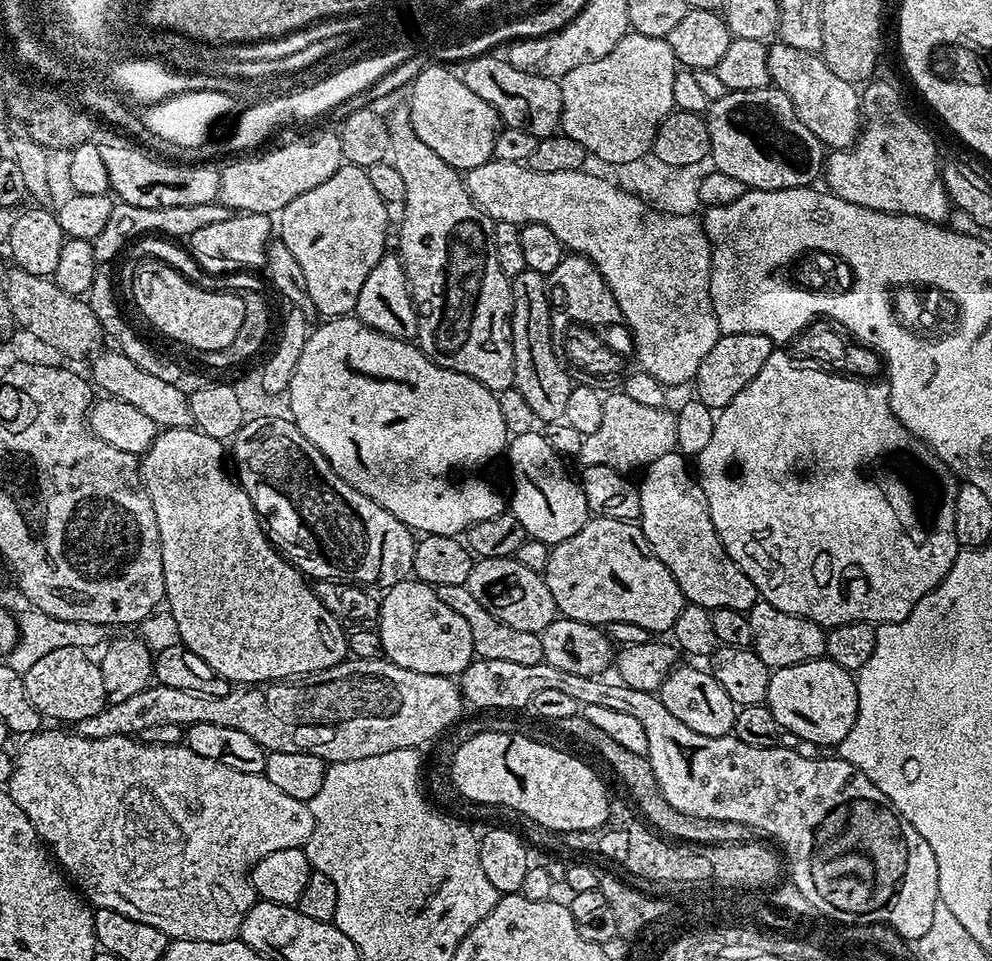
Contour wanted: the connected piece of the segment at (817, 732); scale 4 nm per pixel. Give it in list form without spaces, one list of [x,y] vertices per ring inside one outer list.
[[[827,658],[777,668],[770,678],[766,703],[785,733],[793,732],[808,744],[838,746],[850,734],[858,714],[856,676]]]

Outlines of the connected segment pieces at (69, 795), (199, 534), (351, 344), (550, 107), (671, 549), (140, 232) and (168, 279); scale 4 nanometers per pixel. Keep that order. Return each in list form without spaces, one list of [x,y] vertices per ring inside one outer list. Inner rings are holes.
[[[41,730],[32,733],[21,743],[24,745],[21,746],[20,753],[15,753],[12,776],[8,779],[6,791],[9,798],[22,808],[22,813],[29,818],[60,868],[72,880],[76,879],[75,887],[82,893],[83,899],[93,909],[114,910],[118,914],[126,914],[126,918],[134,922],[146,922],[146,926],[162,930],[162,934],[172,940],[226,942],[237,939],[242,918],[255,906],[258,899],[250,879],[252,868],[259,860],[264,860],[266,854],[274,854],[274,850],[303,848],[312,836],[316,822],[307,803],[298,798],[290,798],[290,794],[282,794],[282,790],[278,790],[278,786],[274,786],[274,782],[267,780],[263,774],[242,774],[242,770],[230,770],[230,766],[222,766],[222,762],[214,762],[214,758],[202,758],[202,754],[194,754],[194,750],[183,743],[146,744],[143,739],[131,736],[86,738],[79,736],[74,730],[64,731],[68,732]]]
[[[166,428],[157,431],[154,442],[149,446],[142,460],[142,480],[152,498],[154,514],[158,518],[158,534],[162,542],[162,574],[164,575],[164,598],[167,611],[176,623],[176,634],[179,643],[186,645],[198,658],[210,662],[222,678],[226,678],[236,686],[259,686],[277,680],[286,680],[298,676],[309,676],[311,672],[321,672],[334,667],[349,655],[348,636],[340,629],[341,621],[324,607],[316,596],[313,585],[309,583],[303,572],[285,560],[272,543],[260,515],[254,510],[250,498],[239,483],[224,469],[226,464],[226,448],[221,441],[208,436],[200,428]]]
[[[355,315],[328,318],[323,323],[321,328],[313,327],[308,333],[305,349],[302,350],[302,356],[289,382],[286,399],[288,398],[288,408],[292,411],[291,419],[298,426],[298,430],[302,430],[302,434],[310,442],[314,442],[314,446],[318,446],[318,450],[330,462],[338,478],[354,486],[354,490],[366,494],[366,498],[378,502],[378,506],[390,510],[390,514],[394,514],[394,518],[401,520],[407,528],[430,536],[459,537],[467,532],[470,526],[494,518],[498,513],[505,511],[505,497],[503,500],[496,493],[495,486],[484,477],[484,467],[487,466],[488,459],[499,448],[501,451],[510,439],[506,430],[506,422],[502,422],[502,410],[498,410],[497,393],[491,392],[489,388],[482,386],[482,382],[466,374],[458,374],[454,370],[446,370],[438,366],[427,354],[420,351],[415,343],[390,338],[386,334],[367,328],[362,321],[356,319]]]
[[[485,54],[469,59],[459,69],[458,75],[482,102],[489,104],[499,119],[509,128],[526,130],[526,134],[534,134],[537,140],[545,140],[561,131],[560,111],[562,110],[562,94],[560,80],[551,80],[538,74],[526,74],[526,70],[514,70],[510,62],[499,55]]]
[[[673,450],[662,454],[643,473],[644,481],[639,481],[640,501],[642,510],[640,511],[639,526],[644,532],[644,536],[650,542],[652,552],[670,570],[670,574],[678,582],[680,592],[685,601],[690,604],[697,604],[706,609],[729,608],[739,612],[747,612],[758,602],[758,593],[754,582],[745,572],[735,564],[726,554],[726,550],[720,541],[718,530],[714,530],[714,522],[710,518],[710,506],[706,502],[706,494],[702,490],[699,479],[687,472],[689,461],[681,456],[679,452]]]
[[[118,202],[113,205],[105,229],[102,230],[102,233],[98,234],[98,238],[93,240],[92,249],[95,252],[97,263],[104,264],[104,262],[114,259],[118,252],[127,243],[128,246],[134,239],[154,233],[174,240],[180,240],[187,238],[187,236],[194,233],[201,226],[206,226],[213,222],[224,222],[227,218],[234,215],[231,208],[219,202],[202,203],[197,206],[186,206],[183,202],[154,205],[138,202],[131,204]]]
[[[148,258],[141,264],[135,269],[135,272],[130,277],[130,283],[132,283],[132,296],[136,299],[136,304],[140,307],[141,314],[144,315],[145,318],[148,319],[149,322],[152,323],[162,335],[169,336],[170,339],[177,340],[178,343],[185,344],[188,348],[213,348],[213,350],[219,350],[222,348],[228,348],[230,346],[230,342],[234,342],[234,338],[238,334],[238,330],[242,330],[242,314],[244,313],[243,295],[237,294],[237,296],[235,296],[235,294],[232,293],[235,291],[232,290],[209,290],[207,287],[194,284],[191,280],[184,277],[182,273],[173,269],[171,265],[165,264],[161,260]]]

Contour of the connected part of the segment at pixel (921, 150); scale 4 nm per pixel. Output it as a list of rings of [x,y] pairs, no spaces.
[[[873,79],[863,89],[860,98],[860,115],[862,117],[860,135],[855,142],[848,148],[827,153],[827,191],[854,206],[862,206],[875,212],[888,212],[891,216],[917,216],[920,220],[943,225],[947,221],[944,219],[948,216],[950,201],[946,186],[940,177],[941,161],[936,161],[936,144],[932,141],[931,134],[904,109],[899,90],[884,80]]]

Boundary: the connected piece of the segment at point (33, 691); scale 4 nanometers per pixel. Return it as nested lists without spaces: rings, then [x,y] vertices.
[[[61,646],[58,650],[50,650],[43,658],[38,658],[30,670],[22,673],[26,686],[26,698],[34,702],[34,710],[38,710],[45,721],[65,720],[65,725],[75,726],[82,718],[90,718],[98,714],[108,704],[106,686],[102,686],[102,670],[89,653],[74,646]]]

